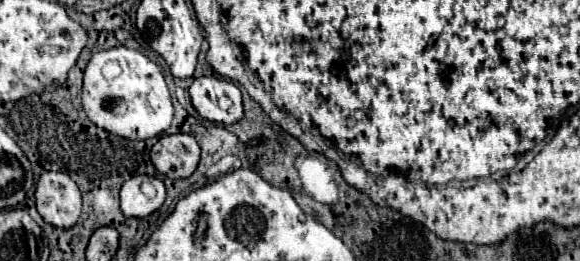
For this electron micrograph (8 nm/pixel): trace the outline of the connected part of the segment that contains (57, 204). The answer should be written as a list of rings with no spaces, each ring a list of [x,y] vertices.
[[[47,171],[35,185],[35,205],[45,223],[71,229],[81,215],[81,191],[69,175]]]

